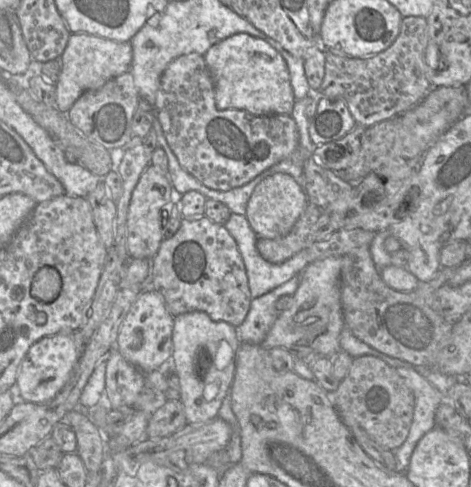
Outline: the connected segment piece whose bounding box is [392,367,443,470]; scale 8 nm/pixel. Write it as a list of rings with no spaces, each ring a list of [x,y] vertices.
[[[395,368],[415,398],[414,415],[404,443],[392,451],[399,465],[406,470],[418,441],[435,427],[435,412],[443,402],[442,394],[421,374],[409,368]]]

